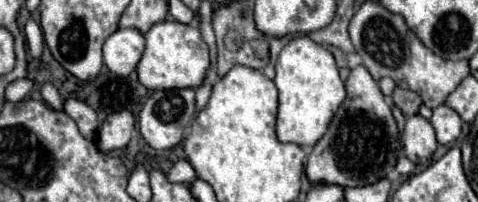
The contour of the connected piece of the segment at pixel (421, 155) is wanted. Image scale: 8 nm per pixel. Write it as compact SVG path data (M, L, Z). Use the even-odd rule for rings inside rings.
M412 115L406 119L406 127L402 131L402 145L404 153L412 163L426 163L430 161L432 153L436 151L436 133L430 121L422 115Z

